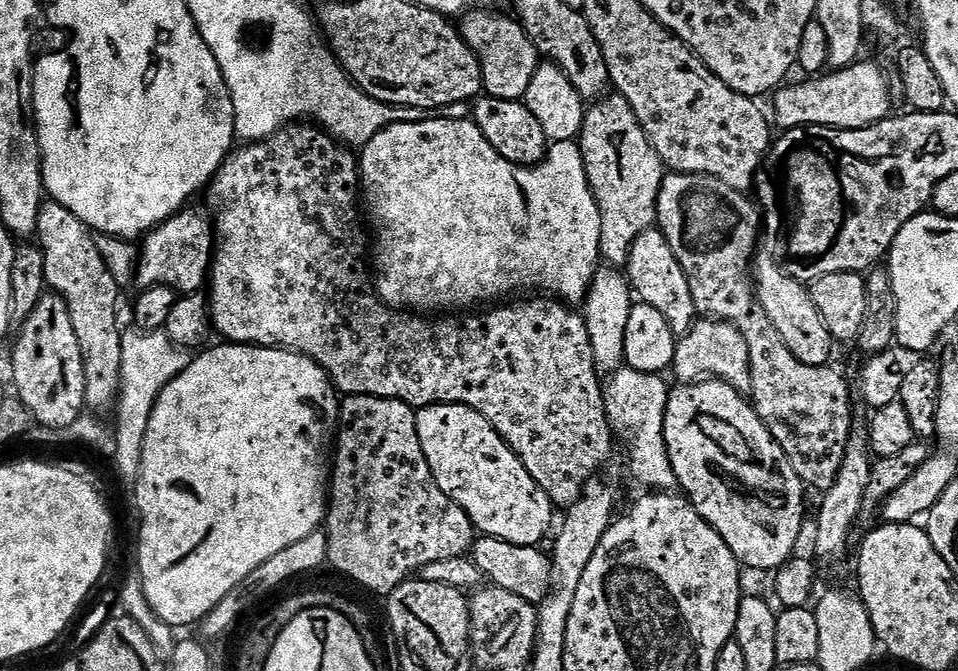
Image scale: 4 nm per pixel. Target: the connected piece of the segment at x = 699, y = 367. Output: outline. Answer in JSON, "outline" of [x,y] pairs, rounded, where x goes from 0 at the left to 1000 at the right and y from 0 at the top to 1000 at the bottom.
{"outline":[[[742,474],[728,475],[719,495],[707,511],[706,526],[701,535],[700,559],[706,559],[707,568],[715,572],[724,572],[728,566],[757,566],[766,581],[778,587],[785,583],[785,559],[783,557],[783,522],[779,516],[779,504],[764,483],[758,483],[755,477],[744,477]]]}

